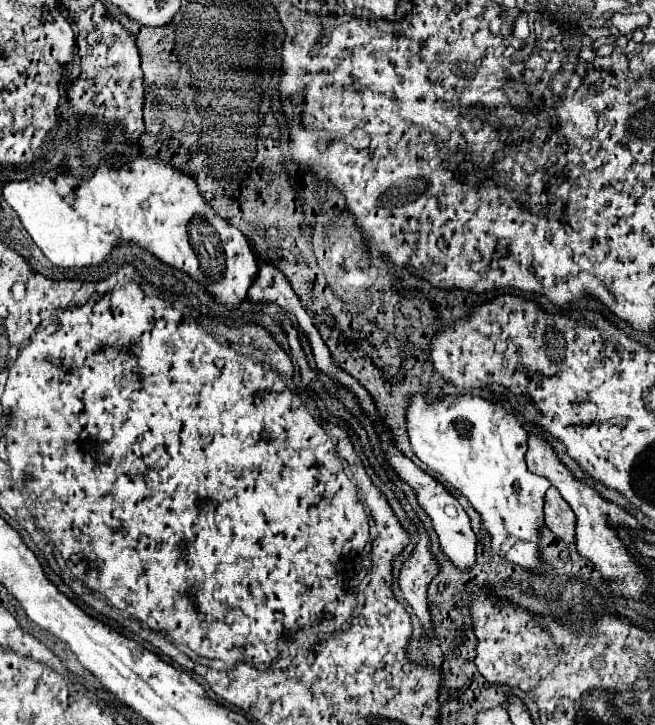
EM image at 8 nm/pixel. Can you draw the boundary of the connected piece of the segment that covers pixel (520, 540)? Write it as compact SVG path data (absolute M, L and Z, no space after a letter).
M420 391L410 395L408 399L406 429L416 457L430 469L438 471L480 513L482 525L492 535L492 549L508 561L514 561L526 569L536 569L536 565L540 563L540 529L544 527L542 505L550 481L528 471L528 433L516 419L516 415L508 413L502 405L490 403L488 399L478 395L444 395L438 401L430 401L430 397Z

